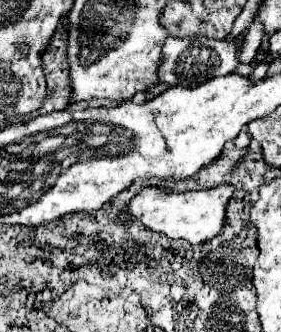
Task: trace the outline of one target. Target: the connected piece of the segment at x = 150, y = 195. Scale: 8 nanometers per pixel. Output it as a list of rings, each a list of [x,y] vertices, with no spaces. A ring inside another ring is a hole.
[[[220,184],[210,190],[180,192],[180,194],[160,188],[142,188],[132,200],[128,200],[128,206],[120,212],[120,222],[136,220],[152,232],[160,232],[176,240],[186,240],[192,246],[196,246],[212,240],[222,230],[226,204],[232,198],[232,194],[234,194],[234,186],[230,184]]]

